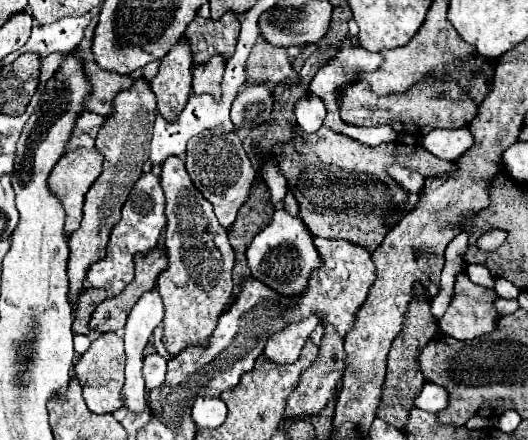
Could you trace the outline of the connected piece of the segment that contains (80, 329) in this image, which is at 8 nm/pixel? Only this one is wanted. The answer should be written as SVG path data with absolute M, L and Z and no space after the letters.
M86 289L86 291L80 295L78 305L76 305L76 309L74 309L74 315L76 315L74 325L72 325L74 333L80 333L80 335L92 333L92 329L88 327L90 317L92 317L94 309L96 309L104 299L108 299L108 293L102 291L102 289Z

